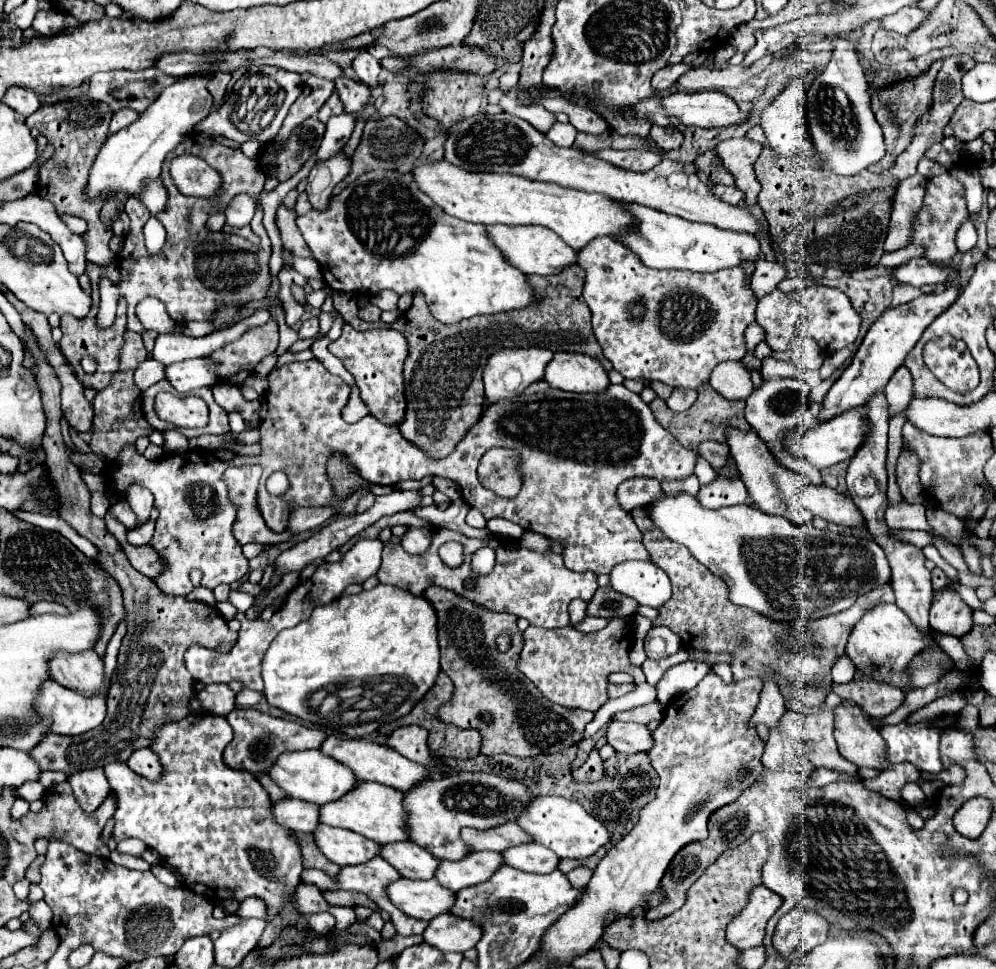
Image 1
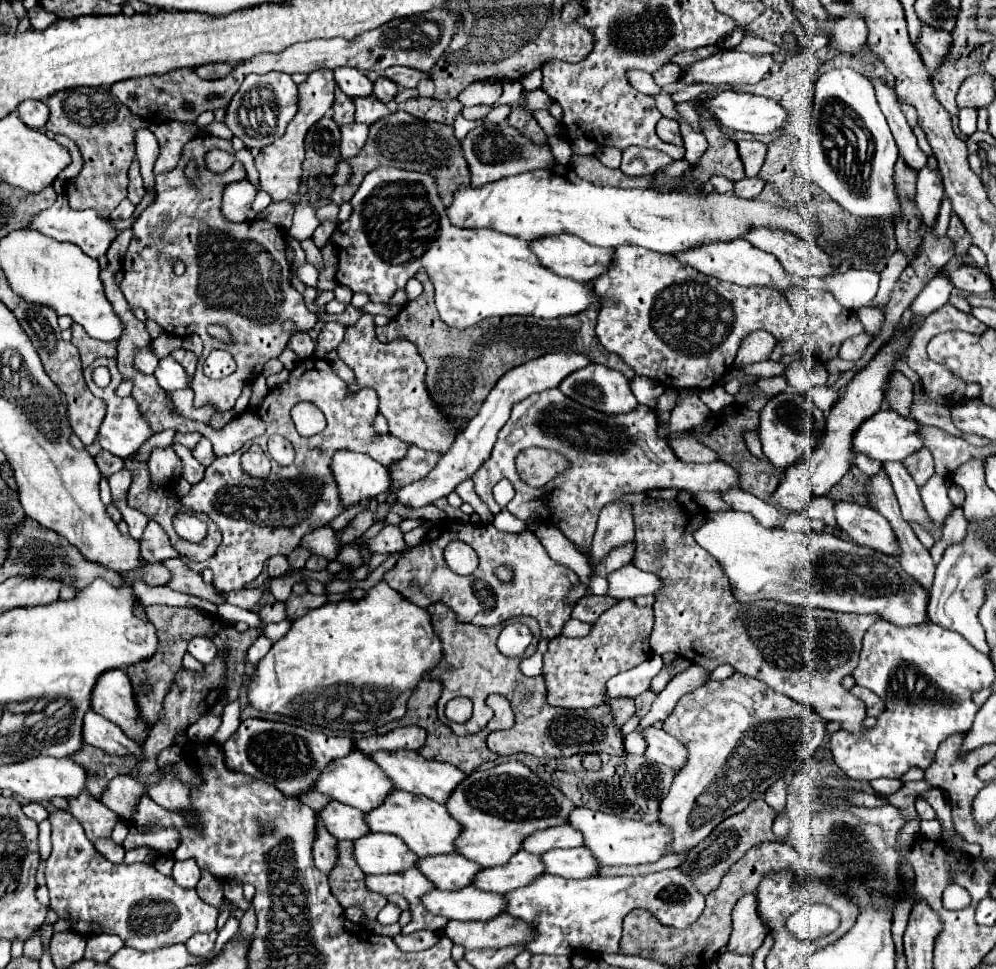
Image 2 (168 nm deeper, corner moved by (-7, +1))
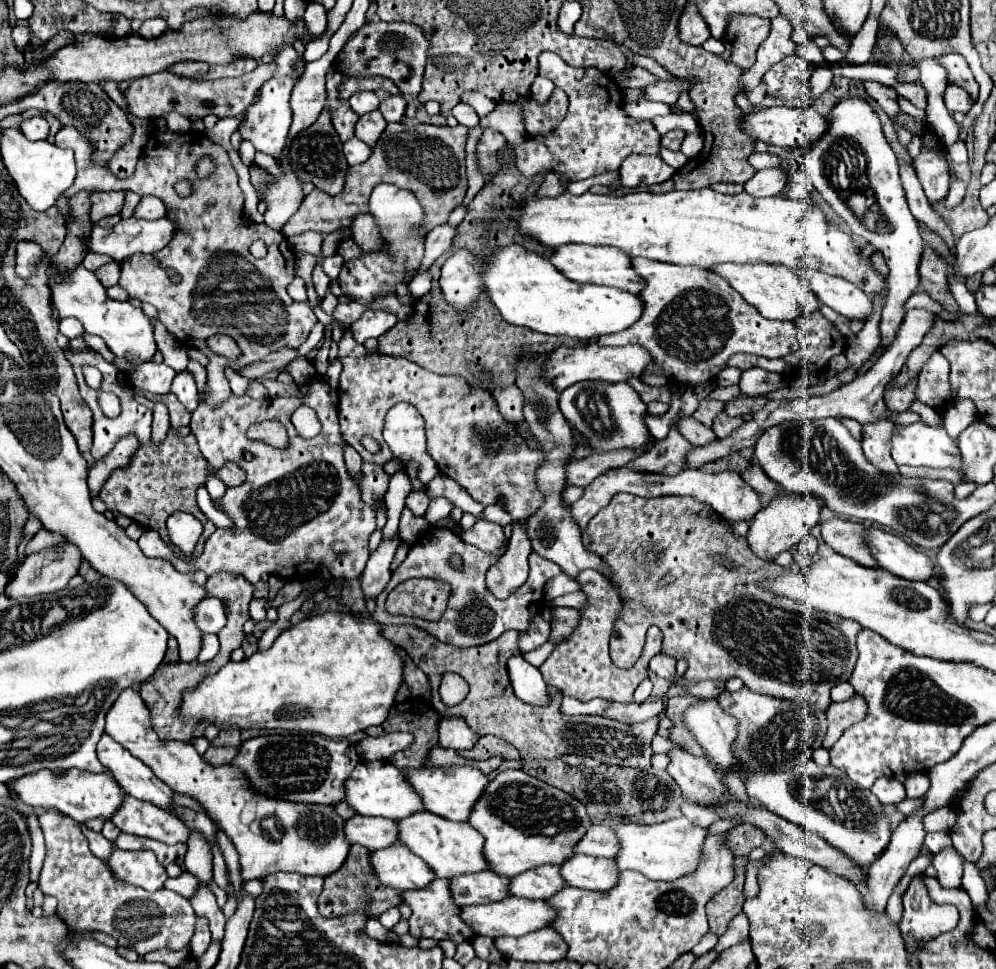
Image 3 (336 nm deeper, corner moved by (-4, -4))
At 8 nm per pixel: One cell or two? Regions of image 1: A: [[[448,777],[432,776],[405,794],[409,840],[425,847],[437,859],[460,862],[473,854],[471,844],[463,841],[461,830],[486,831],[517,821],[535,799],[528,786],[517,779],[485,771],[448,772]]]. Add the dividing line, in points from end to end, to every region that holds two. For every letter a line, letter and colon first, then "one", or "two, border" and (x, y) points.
A: one

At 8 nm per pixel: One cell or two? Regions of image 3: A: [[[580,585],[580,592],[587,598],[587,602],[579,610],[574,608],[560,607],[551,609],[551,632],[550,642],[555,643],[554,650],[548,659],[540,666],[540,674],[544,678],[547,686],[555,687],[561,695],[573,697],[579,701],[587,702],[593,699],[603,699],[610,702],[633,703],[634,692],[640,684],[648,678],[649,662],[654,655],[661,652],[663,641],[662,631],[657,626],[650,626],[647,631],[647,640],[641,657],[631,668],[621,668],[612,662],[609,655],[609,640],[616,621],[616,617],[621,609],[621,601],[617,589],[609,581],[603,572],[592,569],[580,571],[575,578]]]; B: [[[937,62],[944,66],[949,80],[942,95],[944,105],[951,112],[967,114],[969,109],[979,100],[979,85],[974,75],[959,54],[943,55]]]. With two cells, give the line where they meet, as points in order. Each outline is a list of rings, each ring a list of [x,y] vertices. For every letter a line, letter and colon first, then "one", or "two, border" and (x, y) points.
A: two, border (579, 610), (578, 620), (569, 635), (555, 644)
B: two, border (949, 82), (951, 81), (961, 86), (970, 96), (970, 100), (973, 103)

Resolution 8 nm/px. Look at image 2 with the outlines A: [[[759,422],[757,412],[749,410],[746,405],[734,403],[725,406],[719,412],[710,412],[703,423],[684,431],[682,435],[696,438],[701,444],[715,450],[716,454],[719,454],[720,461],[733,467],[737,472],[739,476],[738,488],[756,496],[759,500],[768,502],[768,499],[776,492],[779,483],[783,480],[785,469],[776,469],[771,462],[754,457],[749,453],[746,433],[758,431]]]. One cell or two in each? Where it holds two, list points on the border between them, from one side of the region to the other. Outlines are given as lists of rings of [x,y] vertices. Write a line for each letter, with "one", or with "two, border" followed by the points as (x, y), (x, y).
A: one

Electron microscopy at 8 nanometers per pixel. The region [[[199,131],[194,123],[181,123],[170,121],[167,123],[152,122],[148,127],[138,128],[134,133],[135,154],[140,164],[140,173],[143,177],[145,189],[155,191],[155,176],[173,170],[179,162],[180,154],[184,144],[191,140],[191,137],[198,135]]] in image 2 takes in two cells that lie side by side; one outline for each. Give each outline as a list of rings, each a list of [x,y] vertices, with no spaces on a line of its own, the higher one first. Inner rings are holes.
[[[178,121],[152,122],[149,123],[148,127],[157,137],[159,146],[158,158],[153,167],[155,176],[173,170],[177,166],[177,162],[179,162],[184,144],[199,133],[194,123],[181,123]]]
[[[149,127],[138,128],[134,133],[135,154],[140,164],[140,173],[143,177],[145,189],[155,191],[156,181],[153,167],[158,158],[159,146],[157,137]]]

